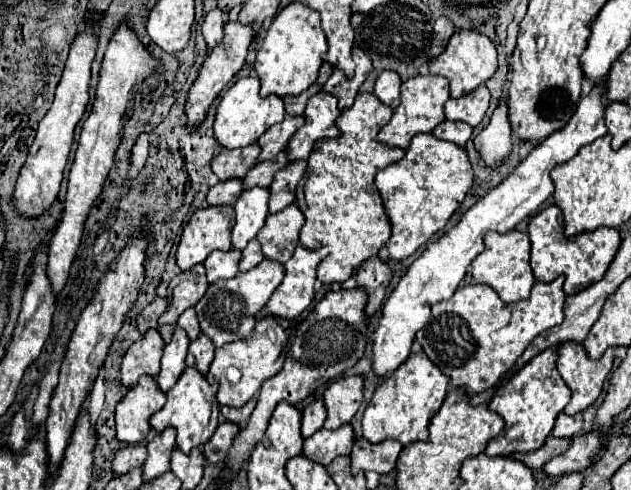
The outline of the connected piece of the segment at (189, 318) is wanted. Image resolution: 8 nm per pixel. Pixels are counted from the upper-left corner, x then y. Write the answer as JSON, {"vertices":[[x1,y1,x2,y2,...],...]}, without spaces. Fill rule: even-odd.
{"vertices":[[195,308,185,310,185,312,179,316,177,326,187,332,189,340,195,340,195,338,201,334,201,328,199,328,199,322,197,322,197,316,195,316]]}

